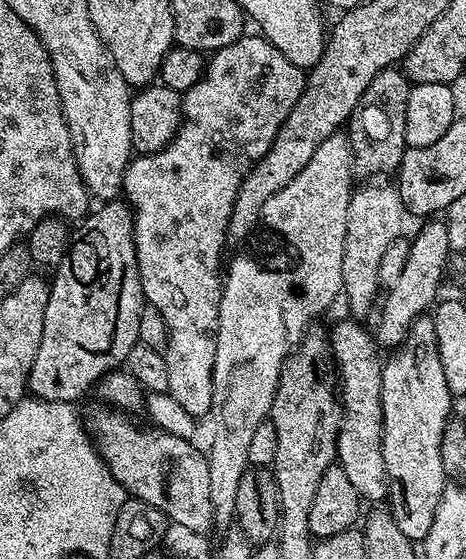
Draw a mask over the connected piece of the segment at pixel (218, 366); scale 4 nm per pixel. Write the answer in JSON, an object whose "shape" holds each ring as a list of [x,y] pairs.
{"shape":[[[338,132],[327,136],[323,144],[315,148],[315,156],[307,160],[303,172],[299,172],[291,184],[283,184],[283,188],[279,188],[279,192],[275,192],[275,196],[263,204],[263,226],[285,241],[281,246],[281,259],[278,262],[260,262],[257,258],[237,254],[229,262],[229,271],[224,271],[215,364],[211,376],[213,439],[207,449],[213,525],[218,531],[224,532],[234,525],[239,480],[243,480],[243,472],[250,469],[251,435],[261,422],[270,417],[275,388],[285,359],[305,337],[310,329],[309,321],[319,317],[336,300],[337,294],[339,298],[342,293],[343,240],[347,234],[347,208],[354,189],[353,154],[349,150],[348,133]]]}

